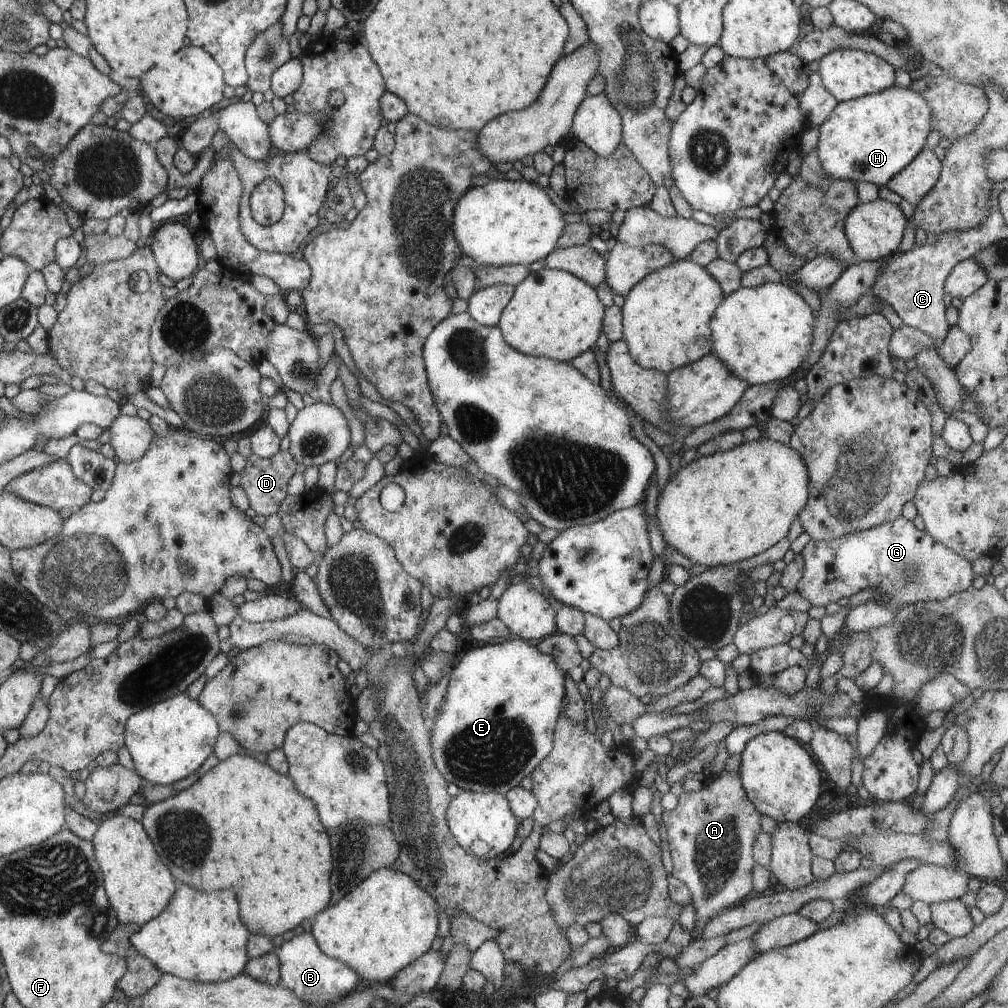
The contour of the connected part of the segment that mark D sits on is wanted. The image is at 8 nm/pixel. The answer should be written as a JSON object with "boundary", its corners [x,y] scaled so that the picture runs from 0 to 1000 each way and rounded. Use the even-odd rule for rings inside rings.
{"boundary":[[[277,447],[268,455],[252,451],[244,454],[244,463],[238,468],[238,483],[244,487],[248,503],[254,507],[254,511],[267,513],[276,509],[280,496],[286,492],[286,480],[293,470],[294,460],[286,447]]]}

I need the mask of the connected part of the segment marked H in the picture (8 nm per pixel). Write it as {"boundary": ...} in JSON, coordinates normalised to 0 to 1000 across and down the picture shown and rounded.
{"boundary":[[[885,85],[879,87],[877,91],[869,91],[851,98],[833,101],[823,115],[813,123],[813,136],[810,153],[815,161],[817,171],[825,179],[845,179],[850,184],[853,181],[863,181],[869,183],[871,187],[883,182],[885,177],[893,172],[919,145],[921,134],[925,130],[923,127],[925,109],[917,95],[909,93],[903,87],[895,85]]]}

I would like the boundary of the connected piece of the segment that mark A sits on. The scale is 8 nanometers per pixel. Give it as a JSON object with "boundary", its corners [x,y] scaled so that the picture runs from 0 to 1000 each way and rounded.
{"boundary":[[[716,764],[710,772],[699,772],[698,782],[692,786],[678,786],[669,804],[657,806],[661,831],[669,861],[667,869],[685,882],[687,897],[690,904],[690,921],[698,921],[702,913],[721,904],[723,899],[735,897],[749,884],[749,835],[754,827],[754,806],[734,778],[733,766]]]}

